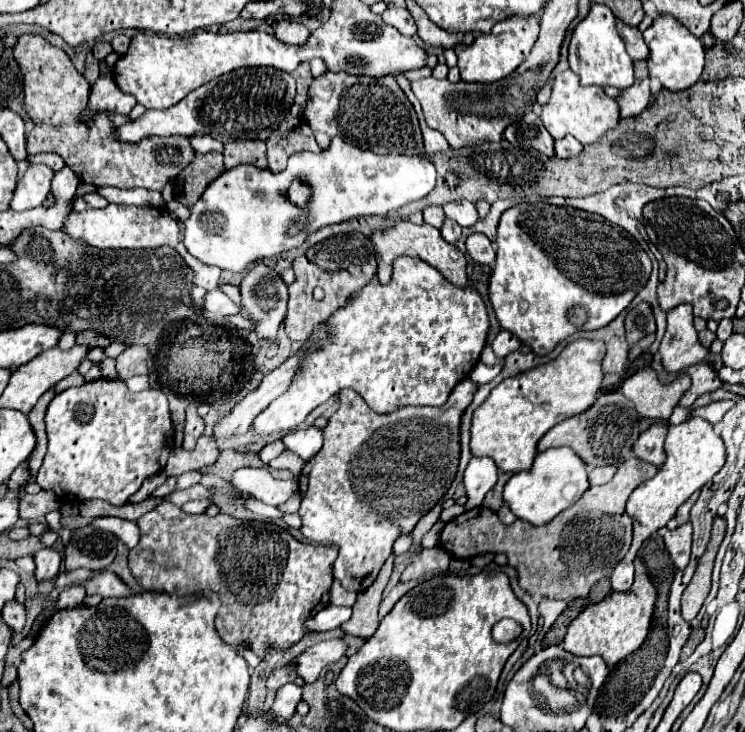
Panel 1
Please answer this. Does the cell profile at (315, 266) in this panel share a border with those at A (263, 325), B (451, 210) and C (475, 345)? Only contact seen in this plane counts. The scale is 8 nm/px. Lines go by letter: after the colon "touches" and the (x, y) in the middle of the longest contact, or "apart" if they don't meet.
A: touches (286, 303)
B: apart
C: touches (350, 299)

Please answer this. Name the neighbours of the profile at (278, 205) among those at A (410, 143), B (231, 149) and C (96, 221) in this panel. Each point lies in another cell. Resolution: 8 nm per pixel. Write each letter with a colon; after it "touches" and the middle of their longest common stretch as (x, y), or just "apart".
A: touches (369, 150)
B: touches (246, 163)
C: touches (180, 232)

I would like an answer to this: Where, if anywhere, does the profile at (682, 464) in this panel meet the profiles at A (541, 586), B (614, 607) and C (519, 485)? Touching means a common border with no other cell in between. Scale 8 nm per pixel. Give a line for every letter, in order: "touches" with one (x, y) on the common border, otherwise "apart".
A: touches (632, 521)
B: touches (631, 584)
C: apart

